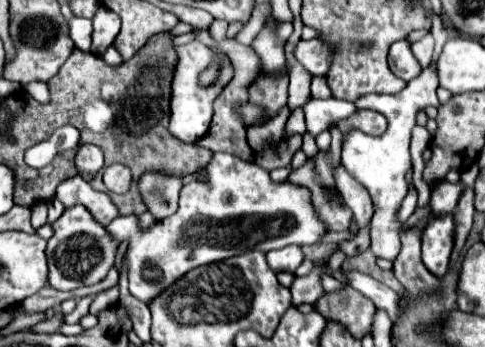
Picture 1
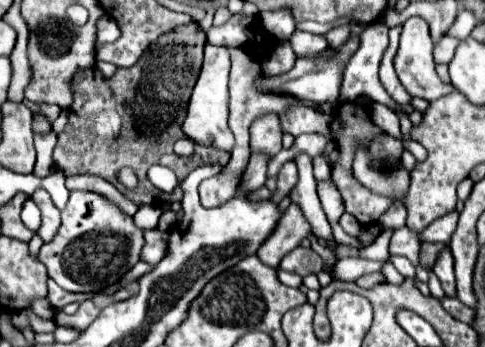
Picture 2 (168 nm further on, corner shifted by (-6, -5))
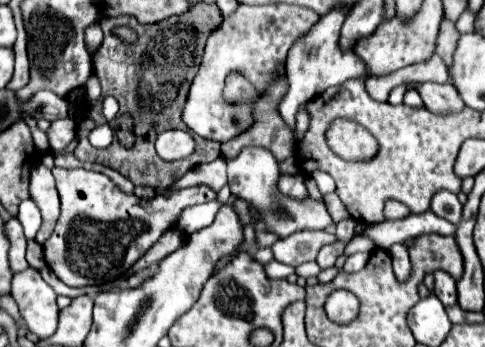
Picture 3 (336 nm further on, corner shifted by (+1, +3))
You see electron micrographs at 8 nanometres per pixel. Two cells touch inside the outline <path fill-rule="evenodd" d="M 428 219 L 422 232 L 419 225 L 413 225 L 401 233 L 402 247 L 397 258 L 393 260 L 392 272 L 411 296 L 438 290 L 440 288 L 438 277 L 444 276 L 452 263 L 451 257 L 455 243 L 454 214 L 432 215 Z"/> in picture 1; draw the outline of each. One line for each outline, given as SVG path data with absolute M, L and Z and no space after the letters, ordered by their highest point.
M454 214L429 216L421 234L422 261L437 277L444 276L451 266L455 243Z
M419 225L403 231L401 250L393 260L392 272L411 296L432 293L440 288L438 277L432 275L423 264L421 234Z

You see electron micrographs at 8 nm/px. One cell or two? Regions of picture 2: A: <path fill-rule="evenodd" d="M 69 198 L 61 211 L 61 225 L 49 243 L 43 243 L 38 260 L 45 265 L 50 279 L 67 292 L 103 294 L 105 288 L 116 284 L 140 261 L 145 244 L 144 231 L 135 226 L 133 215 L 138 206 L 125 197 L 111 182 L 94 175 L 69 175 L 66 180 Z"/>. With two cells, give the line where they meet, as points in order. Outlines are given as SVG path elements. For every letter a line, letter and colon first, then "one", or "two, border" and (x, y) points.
A: two, border (70, 191), (87, 190), (102, 194), (125, 213), (132, 216)

